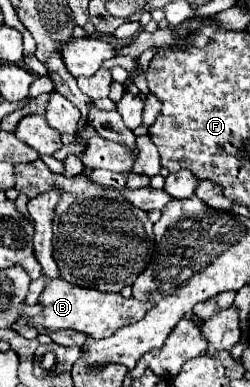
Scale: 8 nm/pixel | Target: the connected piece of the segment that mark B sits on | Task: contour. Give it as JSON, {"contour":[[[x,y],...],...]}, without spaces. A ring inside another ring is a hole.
{"contour":[[[64,278],[50,280],[38,298],[38,304],[42,306],[42,312],[32,318],[20,316],[16,320],[16,326],[30,326],[40,334],[52,334],[60,328],[72,328],[72,330],[86,332],[90,338],[96,340],[112,336],[116,330],[120,330],[120,326],[128,326],[140,320],[152,308],[150,302],[142,304],[134,298],[124,298],[122,294],[116,292],[100,292],[94,288],[72,286],[70,282],[64,282]]]}

